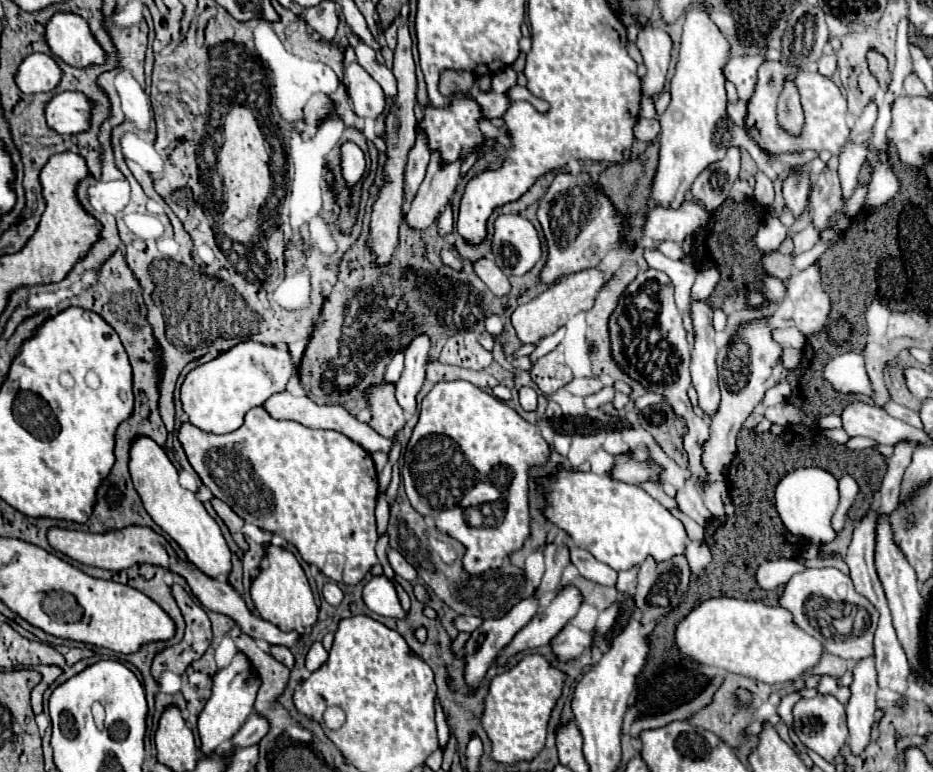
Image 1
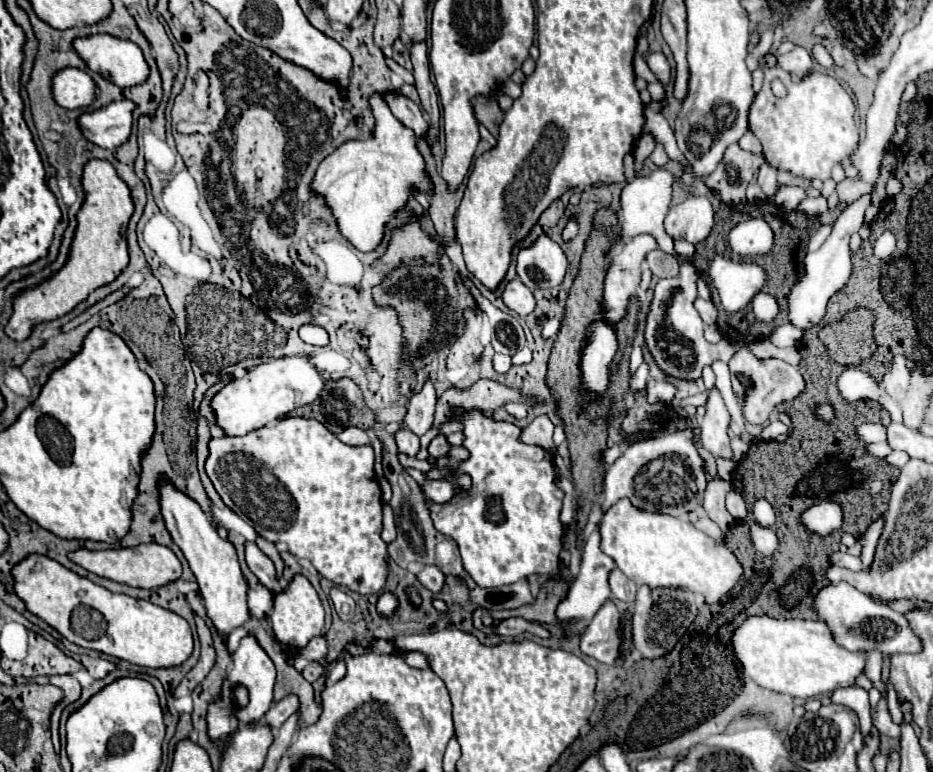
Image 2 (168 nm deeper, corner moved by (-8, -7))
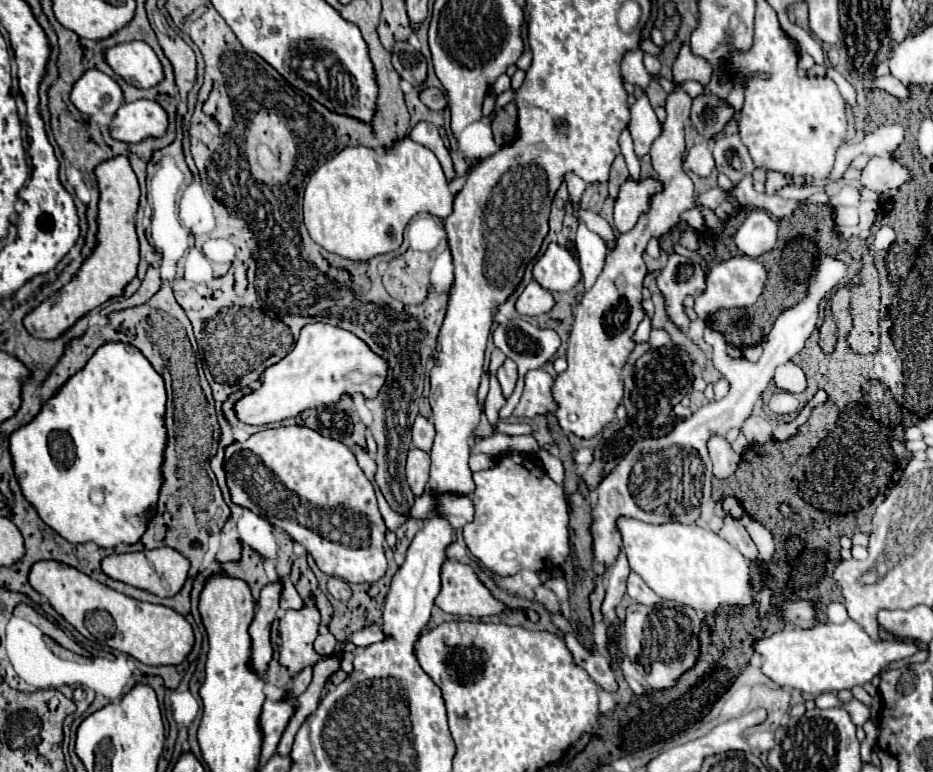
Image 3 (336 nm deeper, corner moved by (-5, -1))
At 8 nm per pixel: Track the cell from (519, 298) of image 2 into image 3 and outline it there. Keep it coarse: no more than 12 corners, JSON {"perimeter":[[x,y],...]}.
{"perimeter":[[530,281],[516,311],[538,317],[554,307],[552,293]]}

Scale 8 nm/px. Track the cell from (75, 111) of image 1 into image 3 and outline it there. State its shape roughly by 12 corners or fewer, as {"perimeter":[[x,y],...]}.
{"perimeter":[[148,99],[120,105],[112,139],[138,143],[164,135],[166,111]]}

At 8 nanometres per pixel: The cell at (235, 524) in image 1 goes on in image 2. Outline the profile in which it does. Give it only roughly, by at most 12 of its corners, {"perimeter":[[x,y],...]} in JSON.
{"perimeter":[[255,543],[245,545],[247,565],[275,595],[283,591],[273,561]]}

